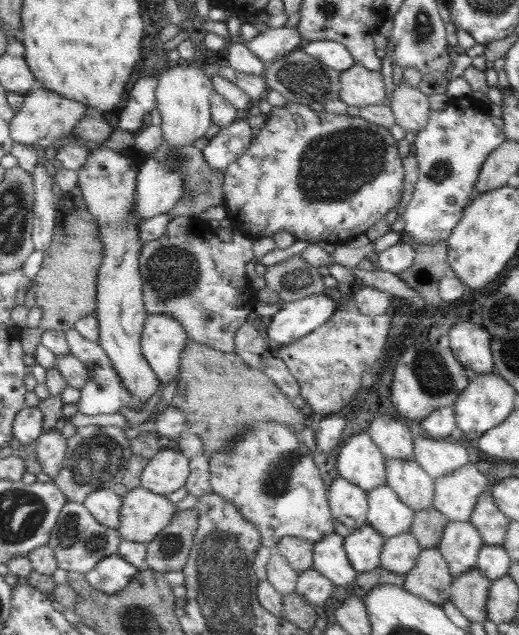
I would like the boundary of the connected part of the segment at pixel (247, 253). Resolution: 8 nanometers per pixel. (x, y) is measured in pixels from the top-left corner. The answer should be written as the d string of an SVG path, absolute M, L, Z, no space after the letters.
M198 217L173 218L160 238L145 243L140 257L149 315L166 313L182 322L191 340L225 353L235 352L236 333L258 302L245 271L245 265L256 257L254 240L234 228L232 240L221 241L208 221Z

